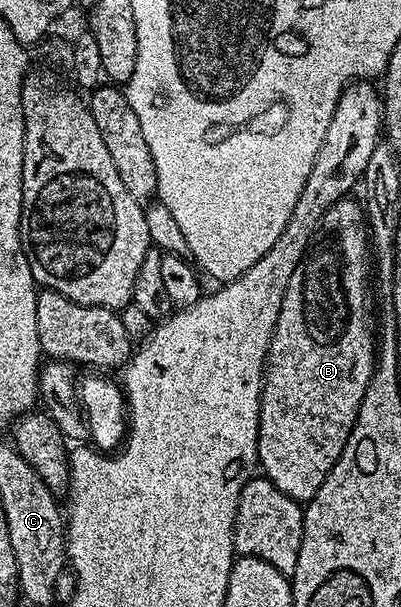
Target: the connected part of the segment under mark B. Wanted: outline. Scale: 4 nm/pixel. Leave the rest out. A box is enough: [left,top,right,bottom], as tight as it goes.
[257,196,375,504]

